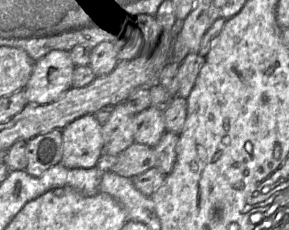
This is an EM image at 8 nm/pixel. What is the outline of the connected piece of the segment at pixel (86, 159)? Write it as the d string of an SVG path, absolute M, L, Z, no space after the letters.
M93 114L81 116L62 129L61 164L67 168L93 168L103 156L102 125Z

